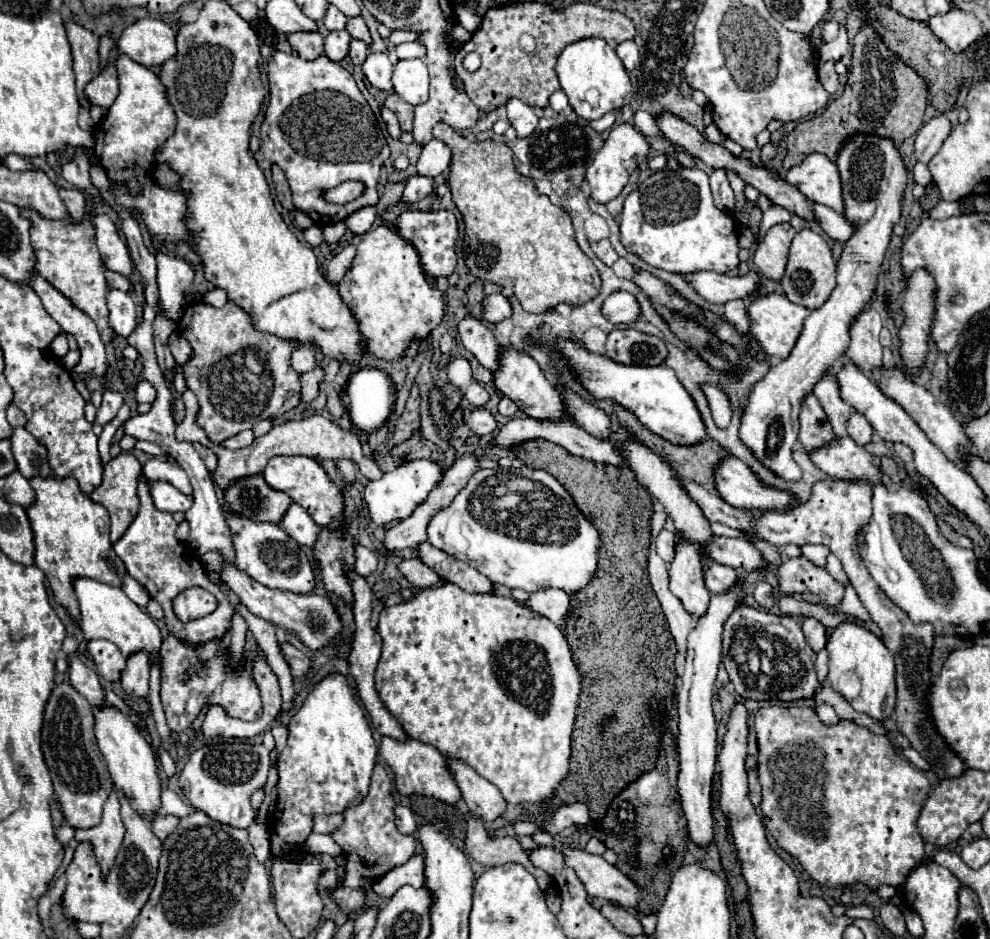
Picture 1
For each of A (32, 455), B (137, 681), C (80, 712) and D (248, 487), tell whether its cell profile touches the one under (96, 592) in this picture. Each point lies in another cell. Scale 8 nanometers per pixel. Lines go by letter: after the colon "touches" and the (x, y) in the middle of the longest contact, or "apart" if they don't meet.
A: apart
B: touches (143, 653)
C: apart
D: apart

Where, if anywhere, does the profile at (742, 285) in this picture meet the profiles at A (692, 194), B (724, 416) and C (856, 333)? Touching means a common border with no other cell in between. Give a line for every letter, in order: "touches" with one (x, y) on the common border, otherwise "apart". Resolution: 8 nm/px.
A: touches (710, 270)
B: apart
C: apart

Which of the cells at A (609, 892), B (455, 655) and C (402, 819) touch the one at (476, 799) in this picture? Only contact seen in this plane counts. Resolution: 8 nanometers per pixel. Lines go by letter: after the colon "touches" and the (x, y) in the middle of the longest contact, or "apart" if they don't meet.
A: apart
B: touches (483, 777)
C: apart

